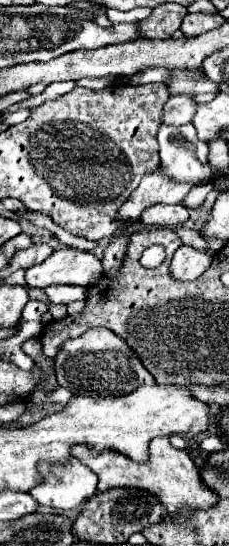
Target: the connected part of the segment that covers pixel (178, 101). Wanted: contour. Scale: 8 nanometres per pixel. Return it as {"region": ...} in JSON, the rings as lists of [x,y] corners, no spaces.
{"region":[[[171,96],[165,104],[163,104],[163,114],[161,114],[161,122],[163,124],[173,124],[173,126],[183,126],[189,124],[193,118],[193,108],[195,108],[195,100],[191,96]]]}

